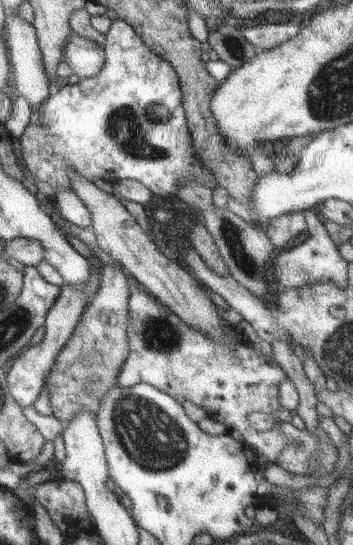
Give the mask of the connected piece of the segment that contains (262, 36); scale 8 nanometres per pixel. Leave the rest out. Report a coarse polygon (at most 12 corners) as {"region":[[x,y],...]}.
{"region":[[294,22],[242,28],[242,36],[258,50],[270,50],[294,38]]}

